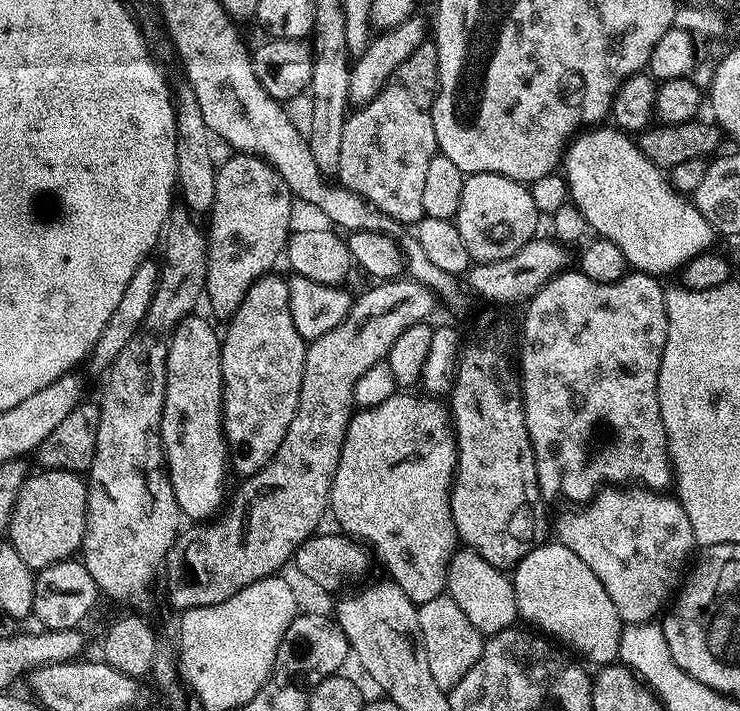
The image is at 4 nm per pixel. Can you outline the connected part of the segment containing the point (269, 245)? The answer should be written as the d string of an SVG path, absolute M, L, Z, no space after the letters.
M232 154L216 170L212 226L207 231L208 277L206 300L223 318L238 310L246 290L260 276L271 273L276 259L285 255L290 235L290 212L294 197L279 172L267 160L251 154Z

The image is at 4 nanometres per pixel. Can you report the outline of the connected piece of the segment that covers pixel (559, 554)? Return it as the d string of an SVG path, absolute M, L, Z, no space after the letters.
M559 542L539 544L516 563L510 579L521 621L529 620L533 629L552 634L553 639L562 640L596 666L607 666L619 659L623 621L614 610L614 602L610 602L610 594L606 594L606 586L598 582L594 570L574 550Z

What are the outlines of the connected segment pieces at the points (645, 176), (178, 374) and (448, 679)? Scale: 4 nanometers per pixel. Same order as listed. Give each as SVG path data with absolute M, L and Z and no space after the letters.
M593 126L581 131L565 151L562 175L568 183L571 203L586 218L589 229L599 239L614 242L614 246L626 254L629 265L637 272L646 272L649 276L660 278L663 277L663 272L683 269L690 258L713 247L714 229L708 225L706 218L702 218L695 203L675 192L667 175L658 165L650 162L650 158L646 158L639 143L629 133L622 132L615 126Z
M200 315L185 318L172 335L166 358L166 398L160 427L168 481L172 484L181 517L188 519L189 516L192 522L211 521L215 517L212 515L225 507L224 479L228 468L230 472L220 365L222 336Z
M445 594L438 598L430 598L430 602L419 605L418 622L422 630L422 642L426 646L426 662L430 662L430 675L435 684L444 692L451 692L462 678L478 662L478 658L484 649L485 637L480 631L462 614L458 602L454 602L451 596Z

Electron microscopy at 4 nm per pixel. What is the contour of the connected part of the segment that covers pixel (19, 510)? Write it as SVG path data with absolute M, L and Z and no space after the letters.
M40 470L29 475L16 499L8 523L7 539L18 550L22 562L34 570L75 557L88 529L88 486L79 472Z

